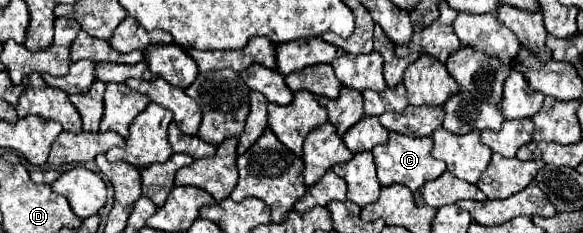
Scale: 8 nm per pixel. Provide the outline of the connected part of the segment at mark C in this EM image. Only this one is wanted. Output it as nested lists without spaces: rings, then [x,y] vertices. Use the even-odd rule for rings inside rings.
[[[389,133],[389,141],[385,145],[373,147],[373,151],[371,151],[375,157],[377,177],[379,177],[381,187],[399,183],[399,185],[409,187],[411,191],[417,191],[427,181],[441,177],[445,173],[445,163],[433,159],[431,149],[433,149],[431,137],[407,137],[407,135],[399,135],[399,133]]]

